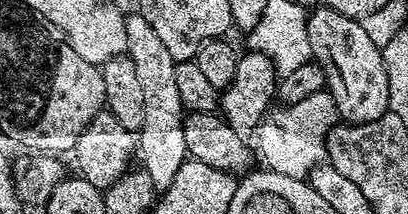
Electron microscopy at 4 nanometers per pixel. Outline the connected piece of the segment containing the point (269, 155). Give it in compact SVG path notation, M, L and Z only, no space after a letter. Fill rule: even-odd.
M328 90L315 93L306 99L300 99L298 103L289 103L281 105L281 108L270 110L265 118L257 125L255 132L255 151L266 168L275 173L283 173L287 177L295 177L296 179L308 176L311 168L316 163L322 162L326 158L325 153L325 134L338 122L337 106Z

